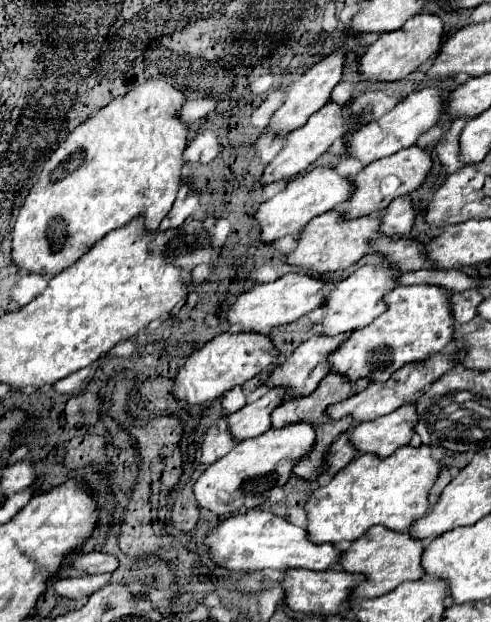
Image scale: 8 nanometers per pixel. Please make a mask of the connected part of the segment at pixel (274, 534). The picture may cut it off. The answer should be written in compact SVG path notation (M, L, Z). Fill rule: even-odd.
M248 511L242 515L232 515L222 521L206 539L212 559L226 567L238 571L262 571L262 569L310 569L328 571L340 559L342 551L332 543L312 543L308 531L292 525L286 517L278 517L266 511Z

